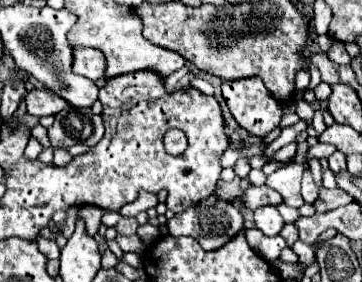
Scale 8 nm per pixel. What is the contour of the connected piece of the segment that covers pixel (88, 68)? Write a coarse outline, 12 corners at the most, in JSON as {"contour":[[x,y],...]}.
{"contour":[[72,48],[74,74],[104,78],[106,60],[100,50]]}

